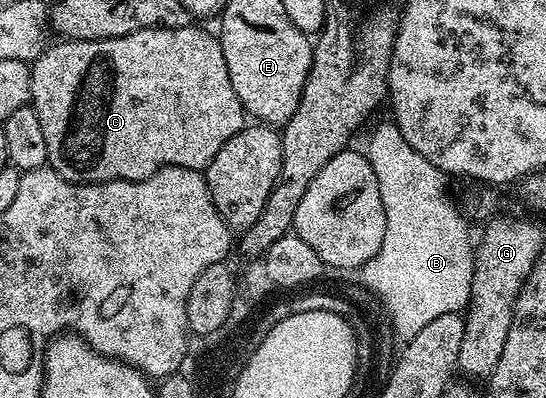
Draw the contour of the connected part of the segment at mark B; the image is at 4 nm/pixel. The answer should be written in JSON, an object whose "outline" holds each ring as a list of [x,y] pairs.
{"outline":[[[395,122],[387,123],[378,125],[369,134],[366,147],[374,178],[378,178],[378,194],[382,194],[386,238],[382,238],[378,254],[359,269],[358,276],[384,303],[401,341],[407,342],[434,318],[467,309],[472,299],[476,254],[474,236],[472,240],[468,233],[469,221],[457,201],[455,204],[448,197],[449,181],[445,173],[426,162],[402,138]]]}

